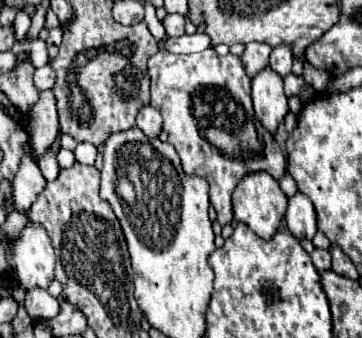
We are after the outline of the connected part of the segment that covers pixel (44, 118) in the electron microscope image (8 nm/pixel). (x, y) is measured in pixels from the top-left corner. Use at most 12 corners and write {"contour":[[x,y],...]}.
{"contour":[[53,90],[39,94],[29,120],[37,160],[59,134]]}

